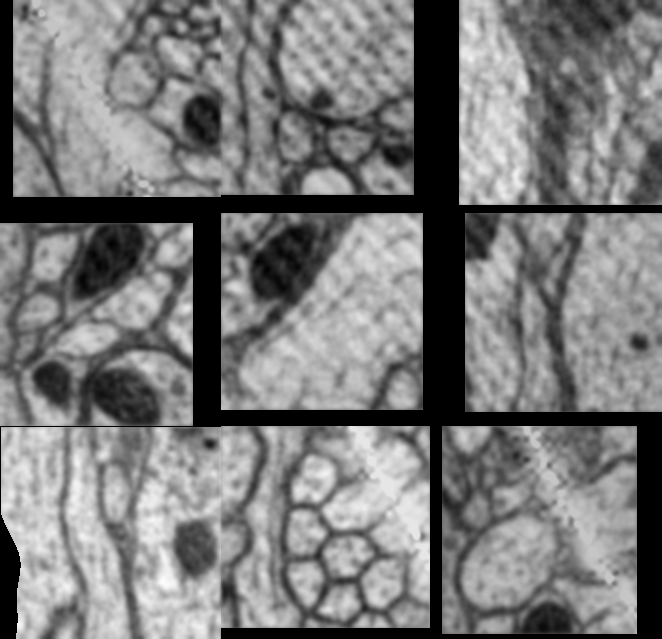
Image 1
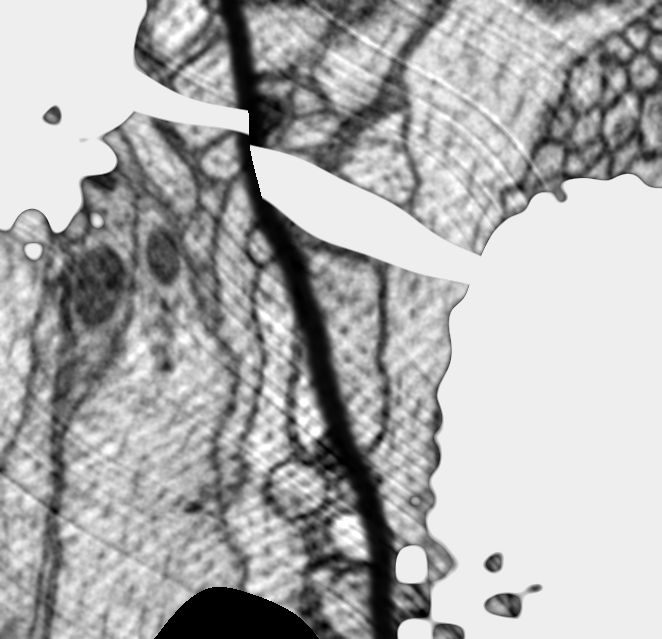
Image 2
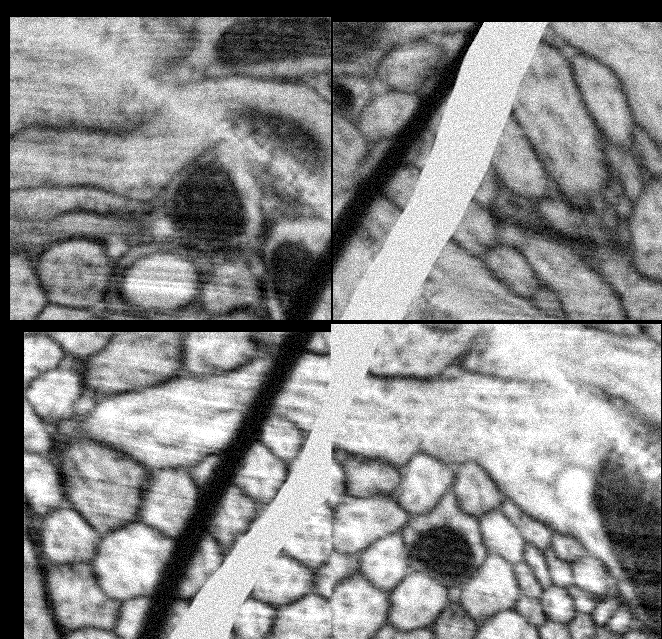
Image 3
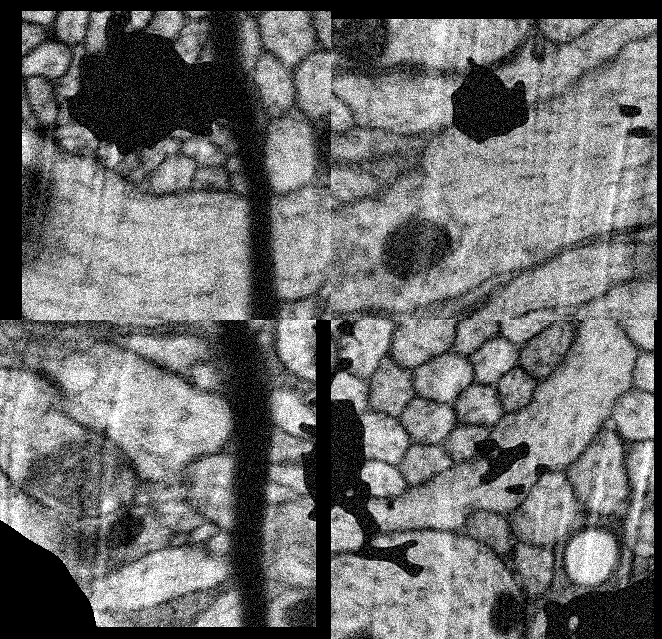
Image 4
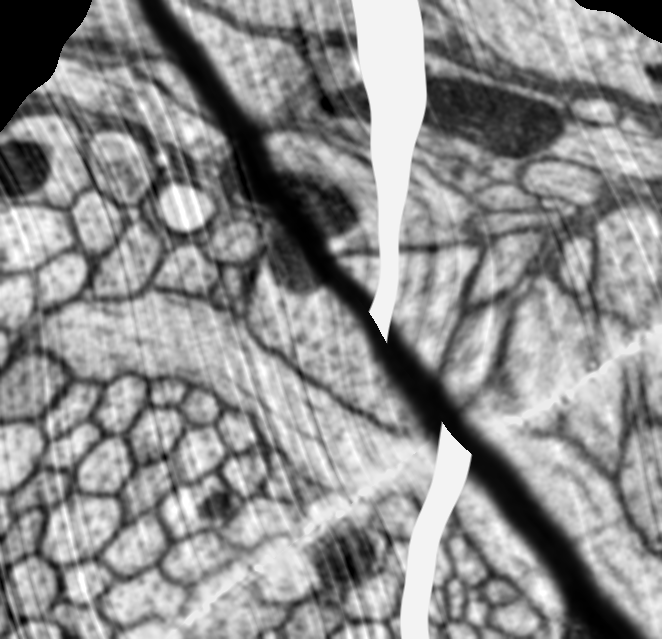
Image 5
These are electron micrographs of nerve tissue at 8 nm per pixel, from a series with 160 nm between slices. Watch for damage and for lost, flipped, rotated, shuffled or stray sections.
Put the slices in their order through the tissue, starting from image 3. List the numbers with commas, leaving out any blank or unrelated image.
3, 5, 2, 4, 1

